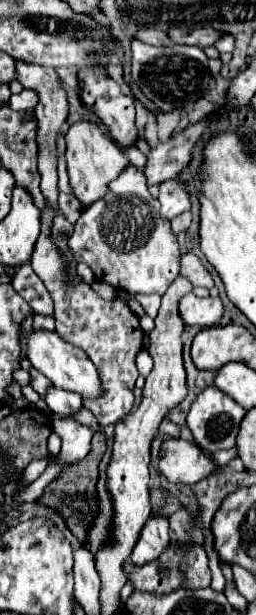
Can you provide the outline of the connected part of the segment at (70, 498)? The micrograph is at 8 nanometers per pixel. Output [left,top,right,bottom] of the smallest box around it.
[35,433,107,547]

